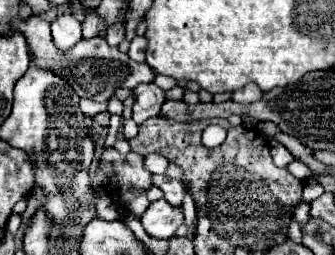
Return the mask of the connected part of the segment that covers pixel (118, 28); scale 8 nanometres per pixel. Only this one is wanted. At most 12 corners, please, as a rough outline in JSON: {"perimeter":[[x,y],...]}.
{"perimeter":[[124,24],[106,28],[106,42],[118,46],[124,40]]}

